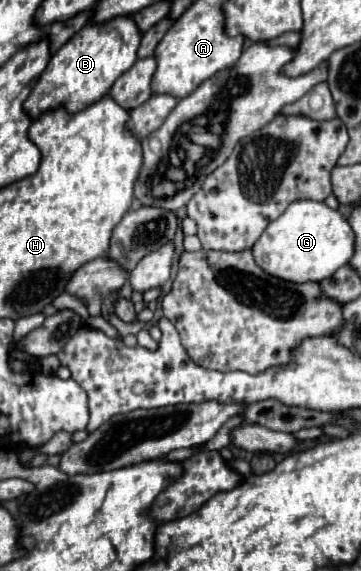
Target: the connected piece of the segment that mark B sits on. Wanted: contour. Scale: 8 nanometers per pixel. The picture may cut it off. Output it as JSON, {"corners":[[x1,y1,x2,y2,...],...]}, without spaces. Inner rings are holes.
{"corners":[[117,16,101,24,87,24,87,28,81,28,63,48,55,52,47,72,43,72,39,84,35,84,27,98,27,112,35,118,59,106,65,106,67,112,81,112,95,100,101,100,115,80,135,64,141,38,143,34,131,16]]}

